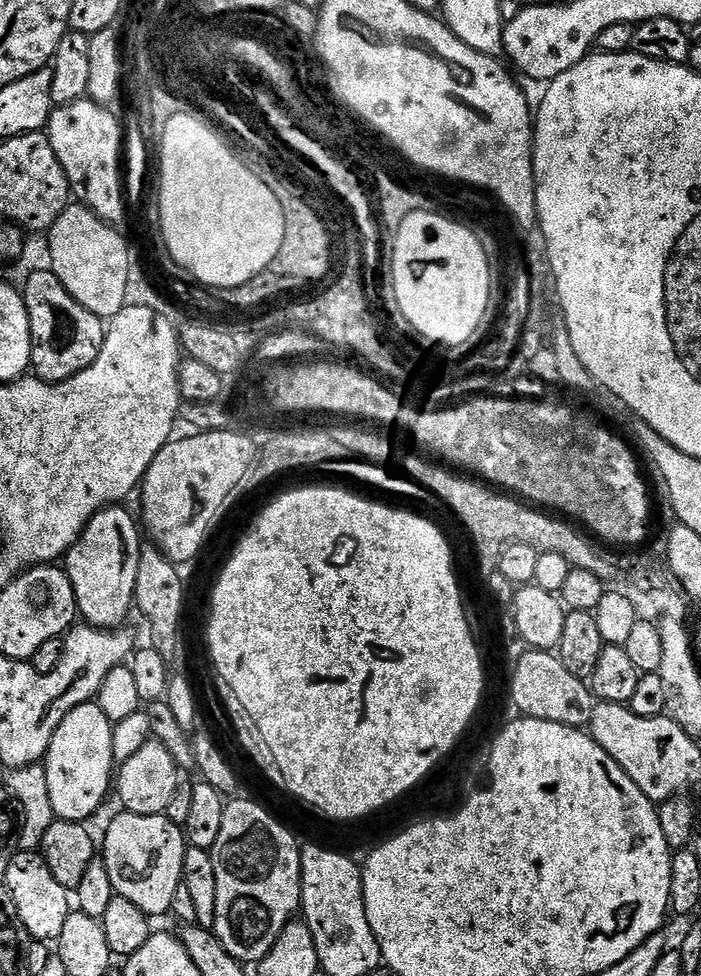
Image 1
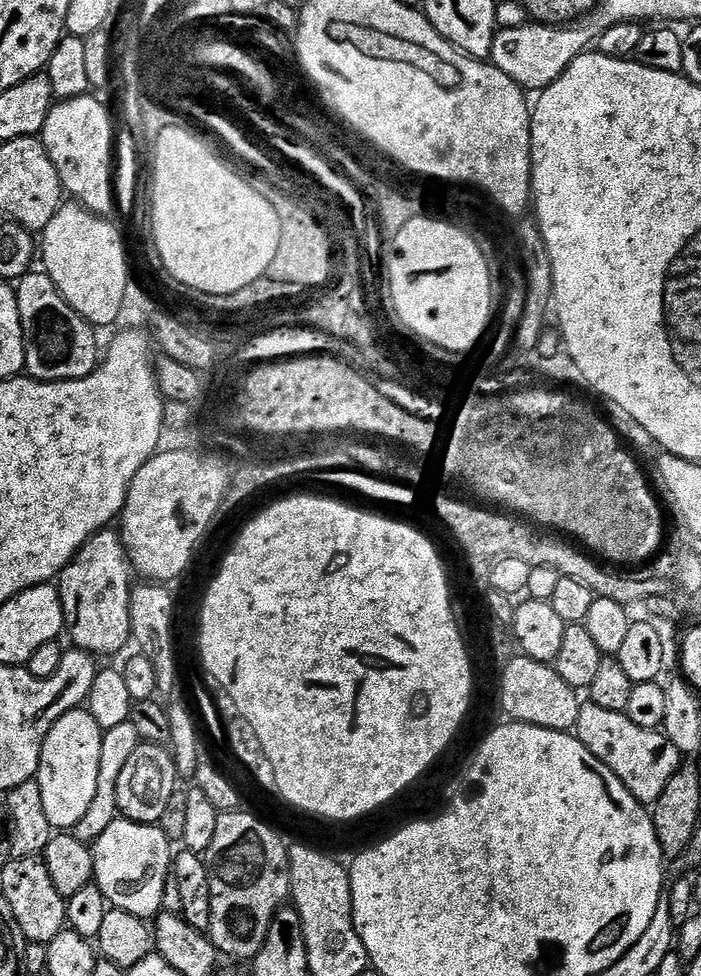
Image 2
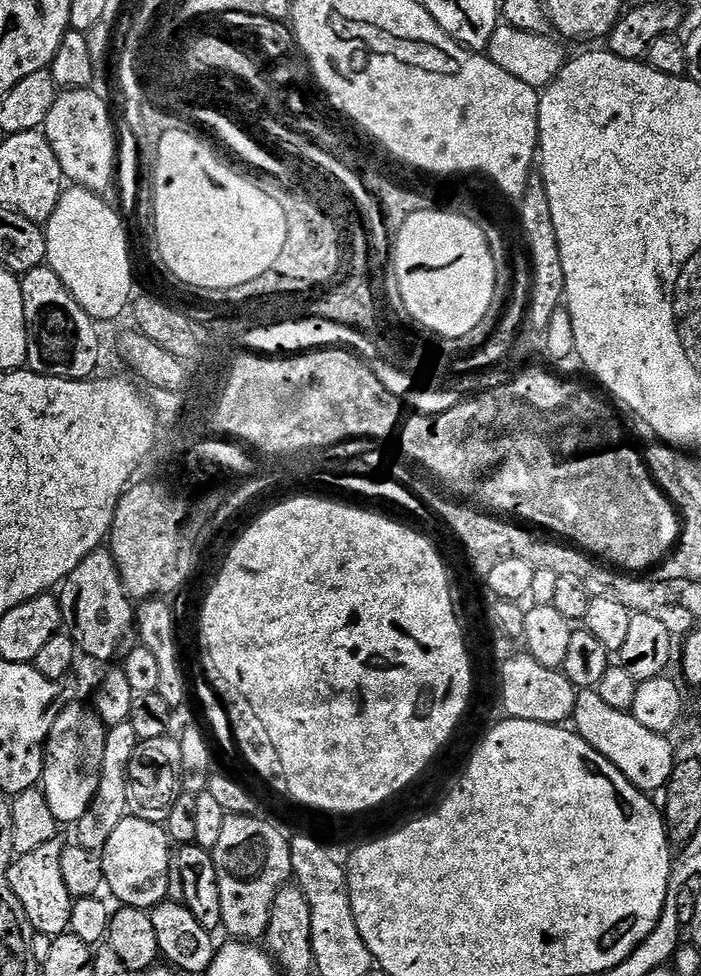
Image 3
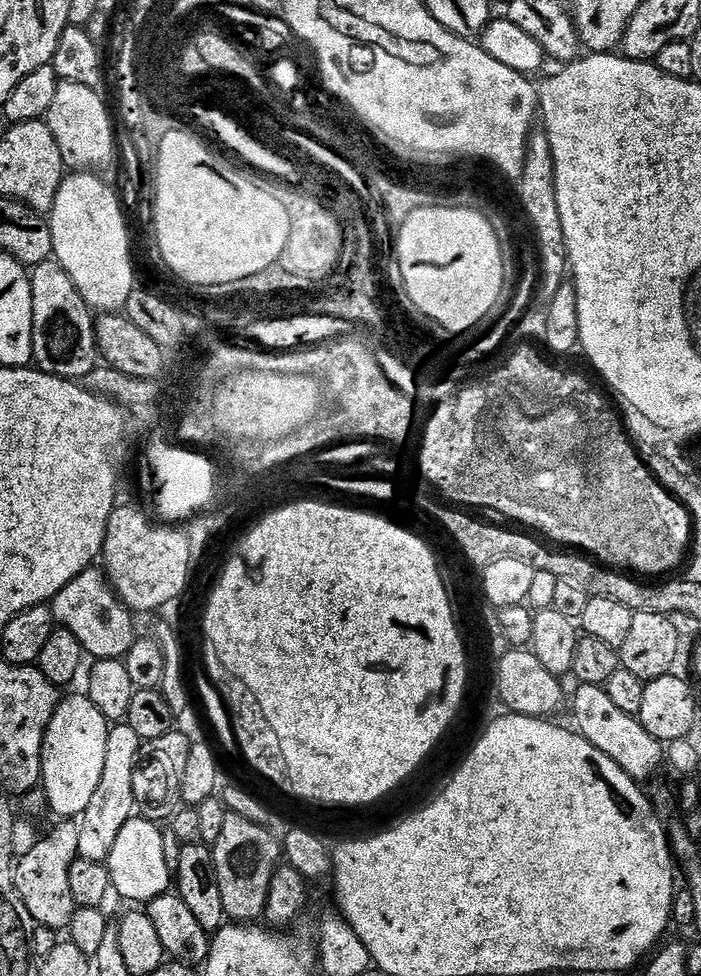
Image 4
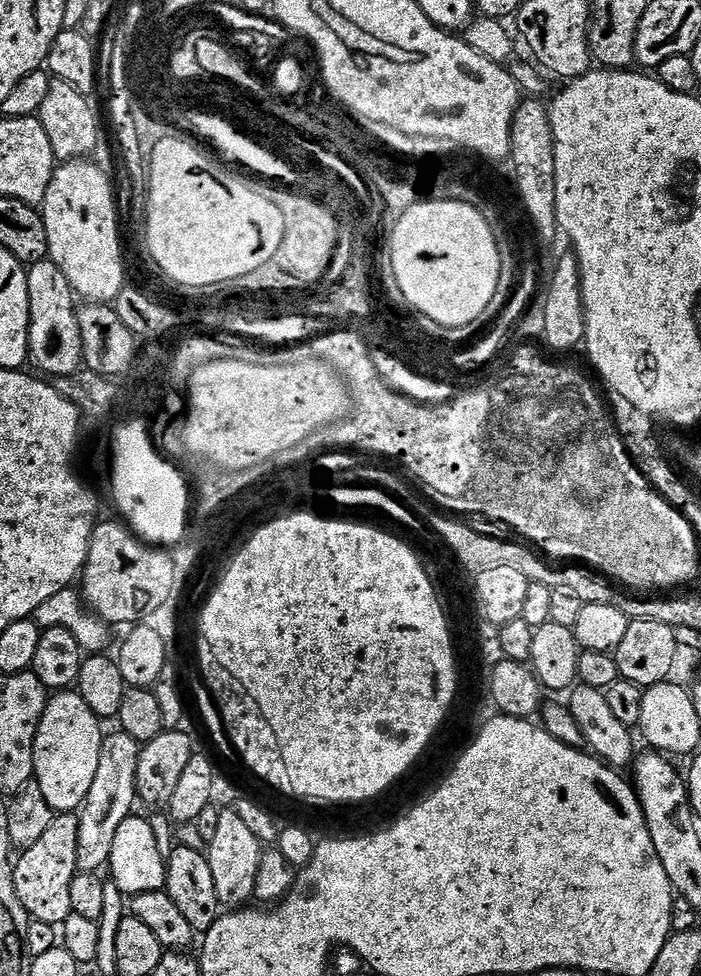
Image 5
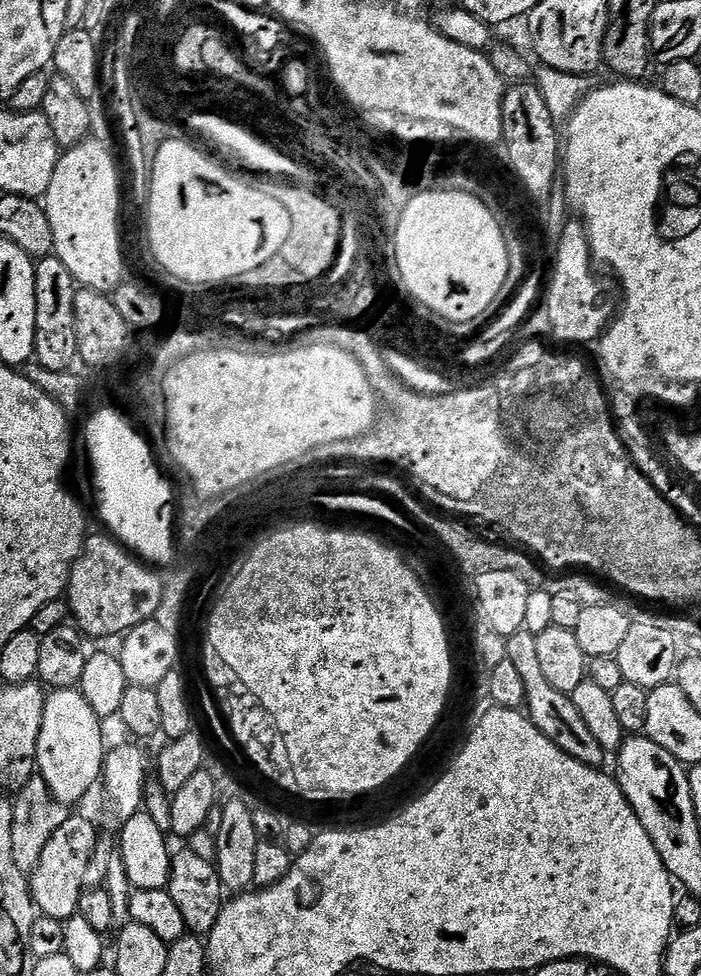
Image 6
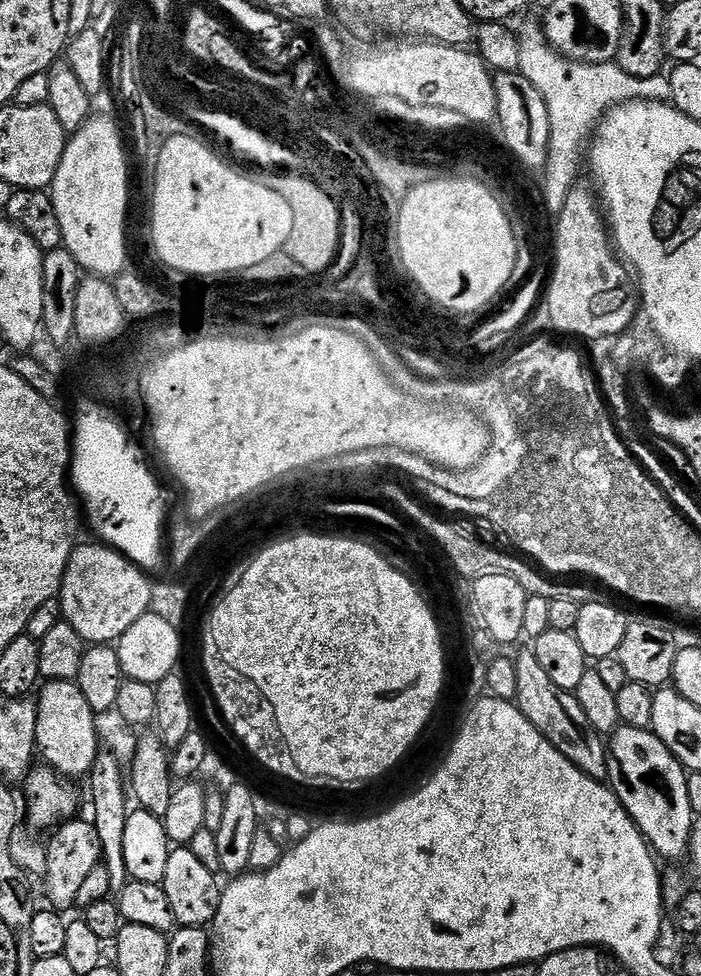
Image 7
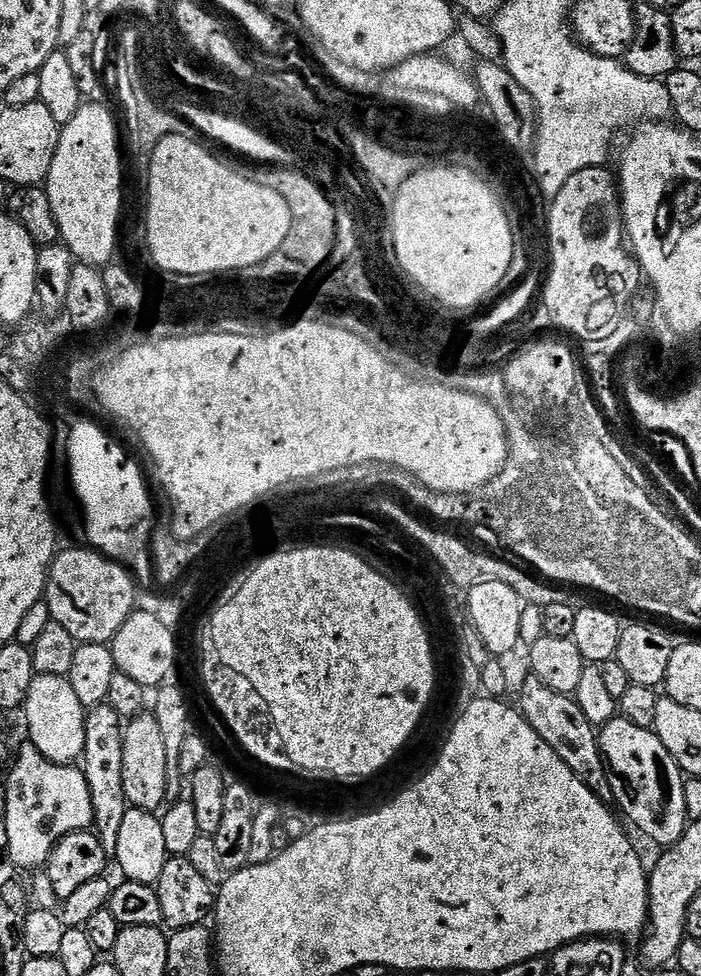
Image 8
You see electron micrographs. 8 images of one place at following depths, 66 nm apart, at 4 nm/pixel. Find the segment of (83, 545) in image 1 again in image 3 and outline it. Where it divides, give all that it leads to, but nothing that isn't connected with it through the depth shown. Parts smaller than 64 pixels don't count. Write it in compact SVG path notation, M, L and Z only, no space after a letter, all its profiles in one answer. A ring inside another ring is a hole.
M101 546L91 552L87 558L64 579L62 587L58 592L60 602L60 615L62 624L74 639L77 649L96 660L112 660L116 655L127 653L134 640L134 604L126 594L124 583L120 577L120 571L116 565L111 551Z

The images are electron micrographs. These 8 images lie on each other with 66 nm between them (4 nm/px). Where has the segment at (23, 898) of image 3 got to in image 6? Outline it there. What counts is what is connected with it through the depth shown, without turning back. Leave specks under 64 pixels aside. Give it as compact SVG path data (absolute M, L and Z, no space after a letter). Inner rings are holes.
M71 814L46 843L37 868L30 873L32 902L43 915L61 922L77 915L80 894L85 889L82 877L97 840L95 826L86 817Z

